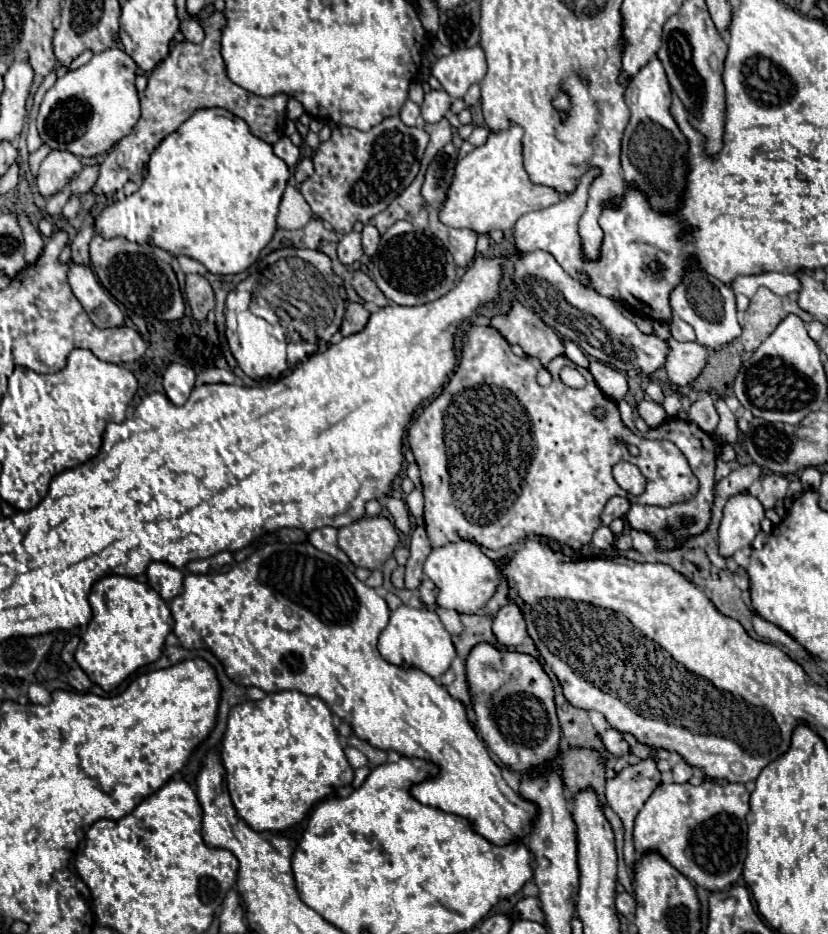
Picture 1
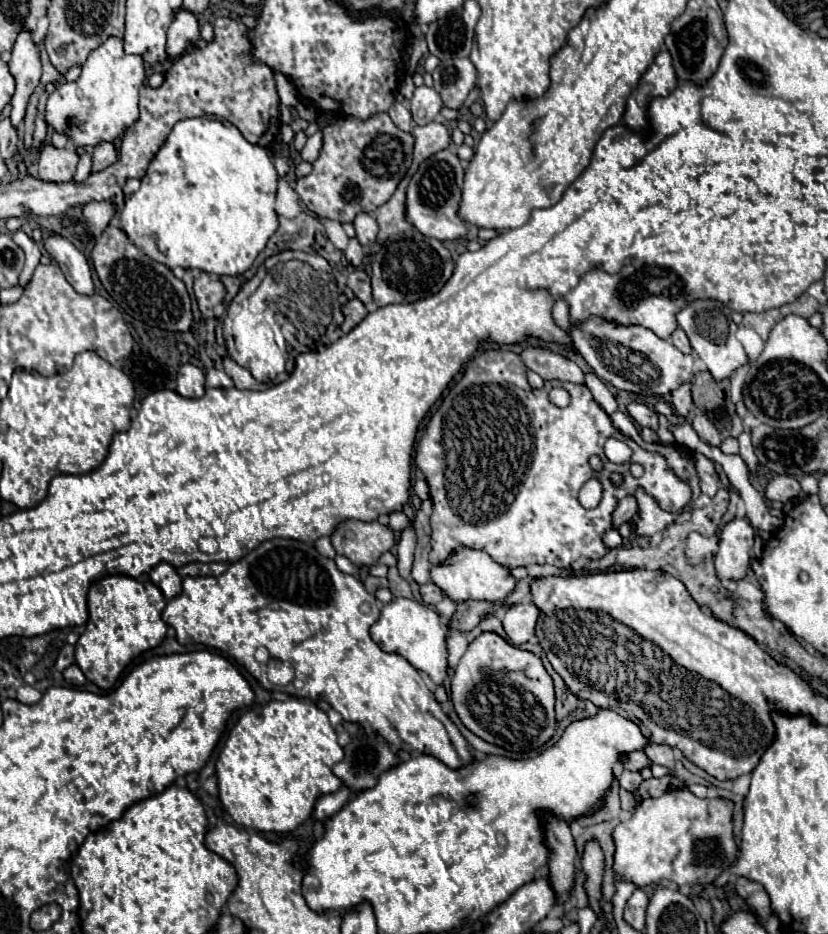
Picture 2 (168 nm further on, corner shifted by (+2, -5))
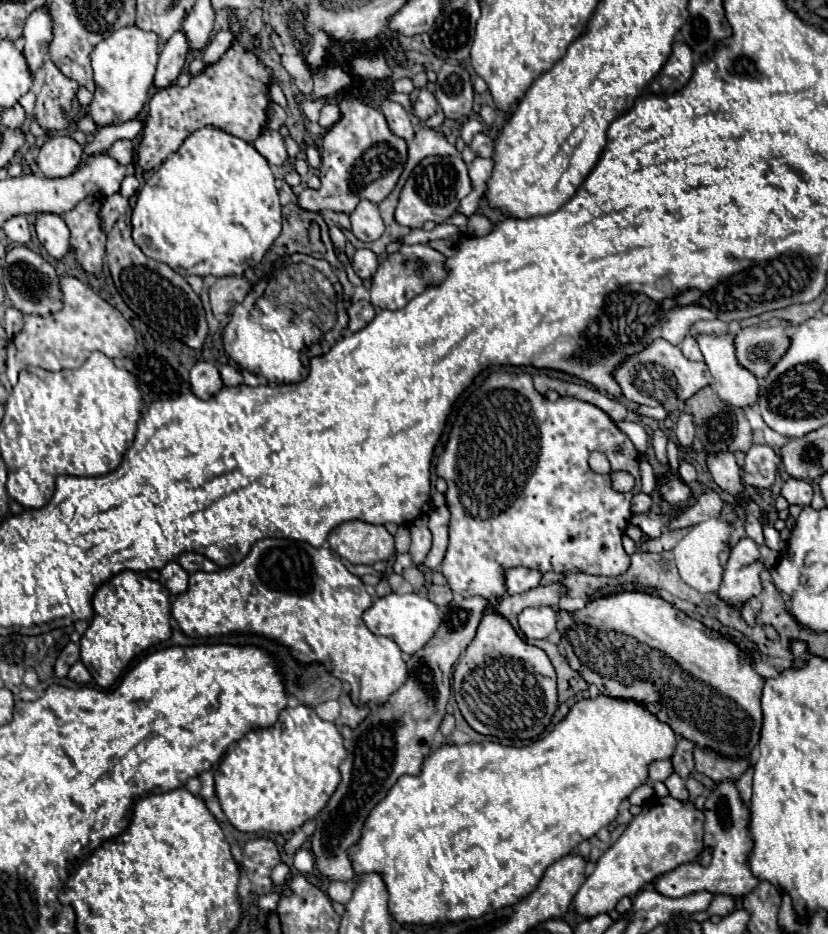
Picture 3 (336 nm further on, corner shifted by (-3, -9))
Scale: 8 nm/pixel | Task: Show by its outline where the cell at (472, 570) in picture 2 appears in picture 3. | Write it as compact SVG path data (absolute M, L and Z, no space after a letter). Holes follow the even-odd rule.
M507 568L507 570L503 570L503 576L505 576L507 594L527 592L527 590L539 586L539 580L541 580L541 572L535 572L529 568Z

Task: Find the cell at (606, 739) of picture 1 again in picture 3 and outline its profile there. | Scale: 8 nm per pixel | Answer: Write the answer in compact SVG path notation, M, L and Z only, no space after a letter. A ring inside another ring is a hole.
M655 760L649 764L649 780L657 782L657 780L665 780L669 774L673 772L673 766L669 760Z

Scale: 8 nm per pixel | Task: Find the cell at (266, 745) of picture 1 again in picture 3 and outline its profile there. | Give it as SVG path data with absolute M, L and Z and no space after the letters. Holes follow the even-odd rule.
M295 706L285 708L279 720L271 728L257 728L247 732L231 752L225 754L215 772L215 794L227 820L241 832L275 832L287 834L299 828L305 820L311 820L329 802L331 794L341 782L339 764L345 760L347 750L343 746L343 736L333 722L321 720L313 708Z

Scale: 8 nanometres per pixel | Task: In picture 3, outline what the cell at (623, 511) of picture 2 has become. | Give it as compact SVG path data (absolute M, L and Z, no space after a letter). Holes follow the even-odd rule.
M643 492L635 494L633 500L631 500L631 512L633 514L643 514L643 512L649 512L649 506L651 506L651 498Z

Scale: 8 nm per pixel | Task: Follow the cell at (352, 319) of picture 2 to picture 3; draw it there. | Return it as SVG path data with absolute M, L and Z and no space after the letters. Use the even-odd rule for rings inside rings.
M367 300L355 302L347 312L349 312L349 330L351 332L357 332L357 330L365 328L375 316L375 308Z

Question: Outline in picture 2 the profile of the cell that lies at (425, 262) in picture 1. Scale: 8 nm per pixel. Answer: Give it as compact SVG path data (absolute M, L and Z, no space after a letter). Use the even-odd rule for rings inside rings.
M418 230L402 232L394 238L388 238L382 248L382 256L372 262L372 296L378 306L416 302L428 294L438 292L444 282L452 276L454 262L450 252L440 240L424 238ZM412 254L412 260L402 260L402 256Z

